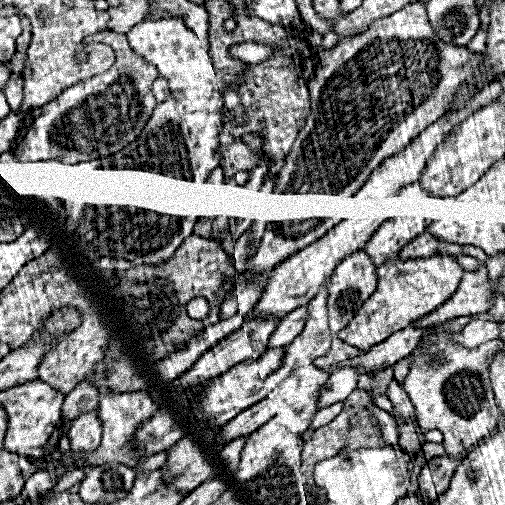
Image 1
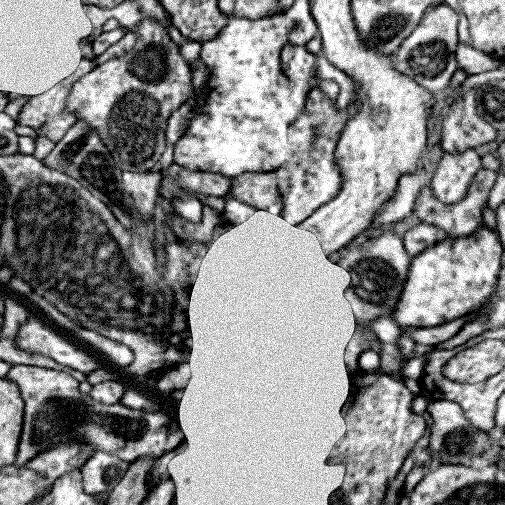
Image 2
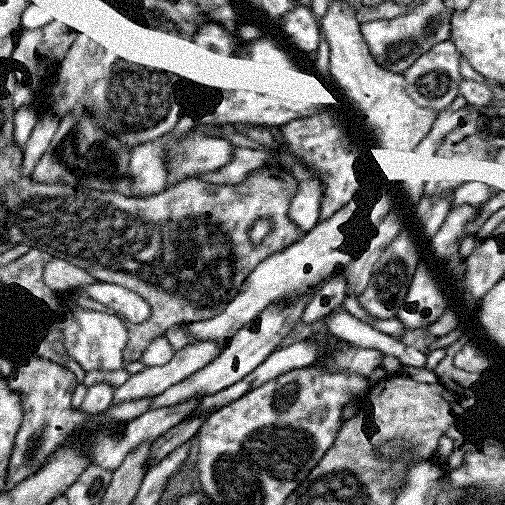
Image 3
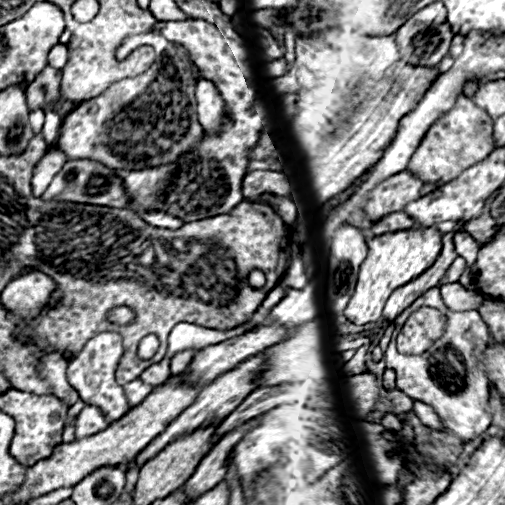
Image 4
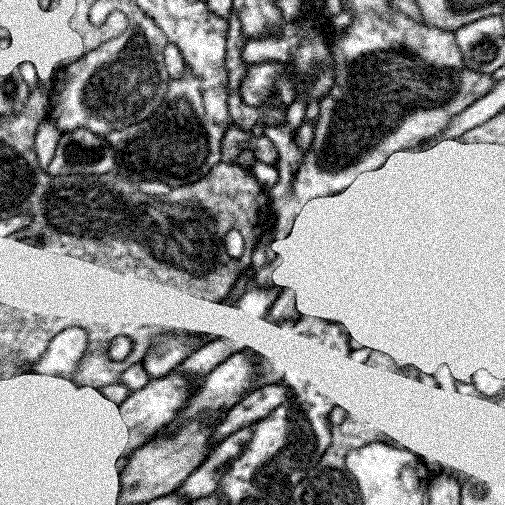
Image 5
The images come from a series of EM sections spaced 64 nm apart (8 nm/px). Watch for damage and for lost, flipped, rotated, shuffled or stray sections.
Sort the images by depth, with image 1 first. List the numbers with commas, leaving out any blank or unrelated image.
1, 5, 4, 3, 2

